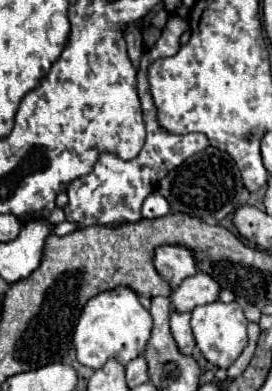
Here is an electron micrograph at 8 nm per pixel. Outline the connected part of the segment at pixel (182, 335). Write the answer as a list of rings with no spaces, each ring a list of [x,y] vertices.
[[[171,312],[171,334],[173,334],[175,342],[177,342],[179,352],[183,352],[185,356],[191,356],[193,348],[195,348],[195,340],[193,340],[193,334],[191,334],[189,318],[191,318],[189,314]]]

